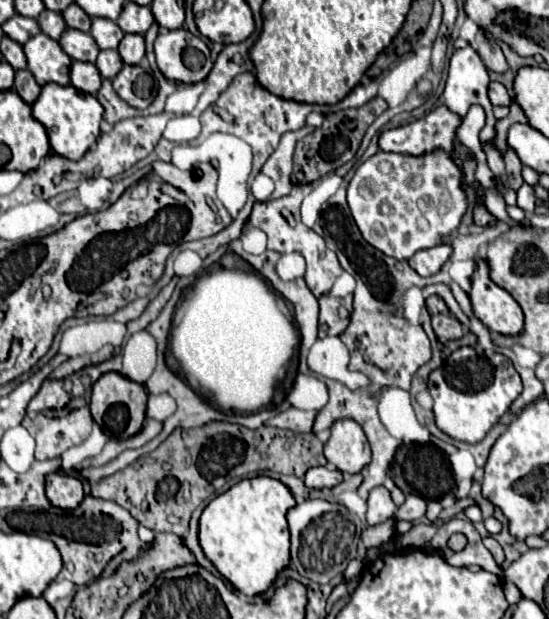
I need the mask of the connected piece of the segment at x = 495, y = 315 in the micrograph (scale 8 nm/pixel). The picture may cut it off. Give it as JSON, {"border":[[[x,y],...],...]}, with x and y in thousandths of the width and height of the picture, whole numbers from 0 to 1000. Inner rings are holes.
{"border":[[[882,417],[867,420],[860,468],[852,472],[852,481],[863,511],[896,536],[922,543],[940,543],[951,536],[954,507],[947,491],[918,465],[896,459],[896,449],[889,446],[889,423]]]}

